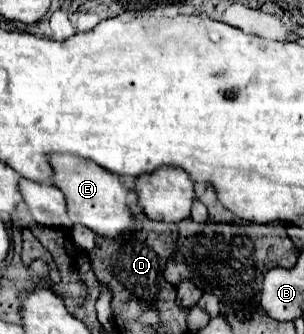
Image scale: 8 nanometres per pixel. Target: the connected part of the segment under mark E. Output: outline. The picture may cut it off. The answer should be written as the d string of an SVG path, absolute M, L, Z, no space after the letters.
M52 153L48 157L52 167L52 185L56 185L66 197L66 209L74 223L80 223L92 229L102 237L116 237L124 231L126 225L134 221L132 213L126 207L128 189L118 181L116 175L108 173L94 161L82 159L72 153Z

